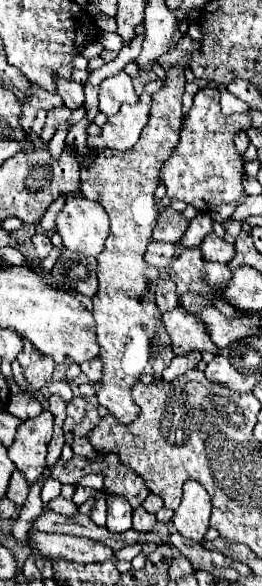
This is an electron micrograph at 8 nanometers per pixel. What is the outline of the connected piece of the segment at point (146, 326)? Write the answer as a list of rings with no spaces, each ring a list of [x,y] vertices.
[[[183,59],[179,65],[173,65],[167,71],[163,89],[153,93],[149,123],[145,125],[135,149],[125,153],[113,149],[89,151],[81,167],[83,197],[101,203],[111,219],[105,249],[97,255],[99,289],[93,297],[93,317],[101,347],[99,359],[103,361],[103,379],[97,391],[97,401],[101,407],[109,409],[121,425],[133,423],[141,411],[131,396],[133,385],[143,375],[161,377],[163,369],[175,357],[173,347],[169,345],[169,335],[161,329],[161,311],[155,305],[155,285],[161,271],[145,263],[143,255],[159,217],[155,189],[159,185],[161,165],[179,141],[183,123],[181,97],[185,93],[183,71],[187,61],[189,59]]]

